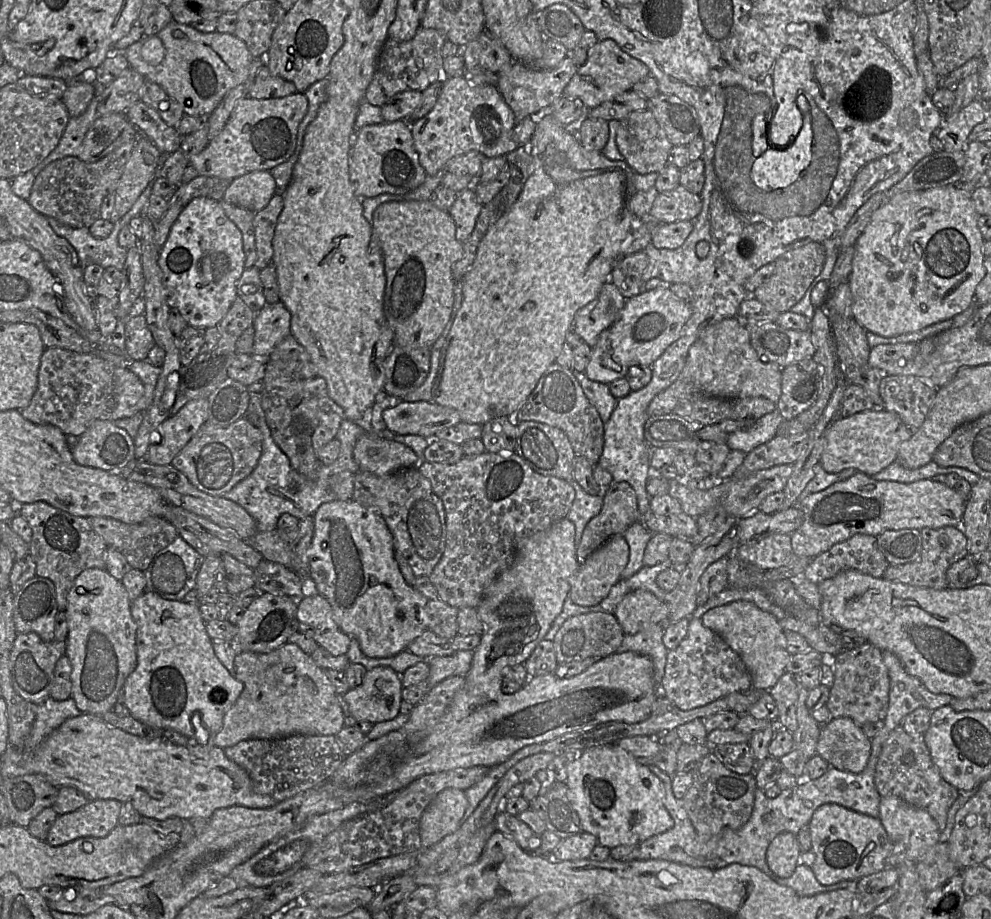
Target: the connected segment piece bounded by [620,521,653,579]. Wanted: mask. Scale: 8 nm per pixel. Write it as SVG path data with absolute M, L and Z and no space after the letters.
M637 521L622 535L629 546L629 560L620 578L628 579L643 567L644 552L653 534L641 521Z

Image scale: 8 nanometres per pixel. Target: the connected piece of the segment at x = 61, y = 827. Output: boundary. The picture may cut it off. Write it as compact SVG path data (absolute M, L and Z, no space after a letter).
M114 799L94 800L76 811L58 815L46 842L51 846L62 846L82 837L105 837L119 825L123 804Z

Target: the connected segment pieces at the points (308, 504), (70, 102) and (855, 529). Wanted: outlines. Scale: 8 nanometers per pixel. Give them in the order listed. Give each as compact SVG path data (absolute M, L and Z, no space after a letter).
M250 393L249 414L250 422L263 435L263 452L251 475L225 493L223 497L245 509L256 521L259 531L277 529L277 521L282 514L290 514L299 520L313 517L322 504L336 500L329 485L329 480L333 475L343 471L349 471L353 474L360 472L359 466L353 458L353 450L357 439L365 432L363 422L355 423L348 419L342 421L335 438L340 442L338 458L330 465L321 465L316 479L311 480L292 468L288 457L275 443L266 422L260 393Z
M86 70L81 75L83 75L83 79L67 81L68 86L61 97L71 118L81 115L95 96L94 70Z
M857 471L799 503L803 521L791 534L792 549L797 557L814 558L855 534L877 537L887 530L960 527L966 501L967 498L954 489L932 479L901 483L875 480Z

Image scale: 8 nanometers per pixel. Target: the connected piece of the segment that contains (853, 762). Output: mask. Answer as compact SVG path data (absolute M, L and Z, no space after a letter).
M833 718L820 727L816 752L829 766L860 773L869 760L871 740L850 718Z

